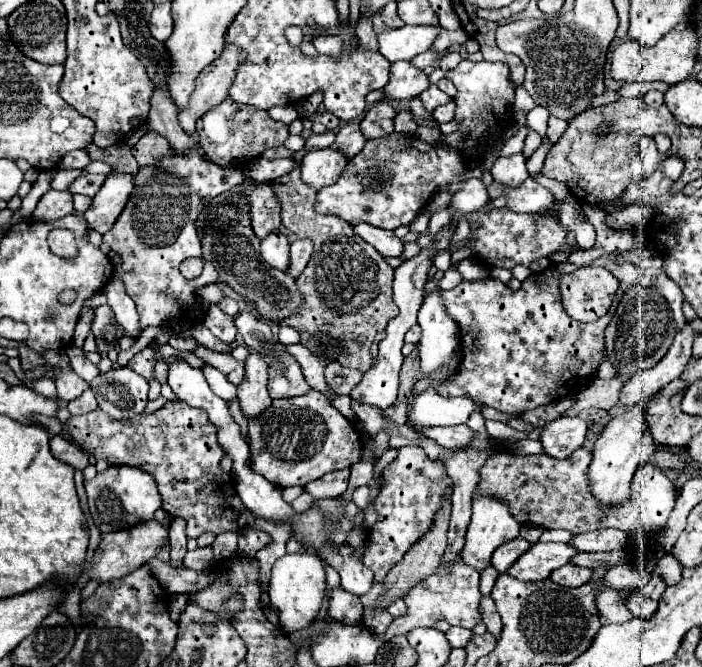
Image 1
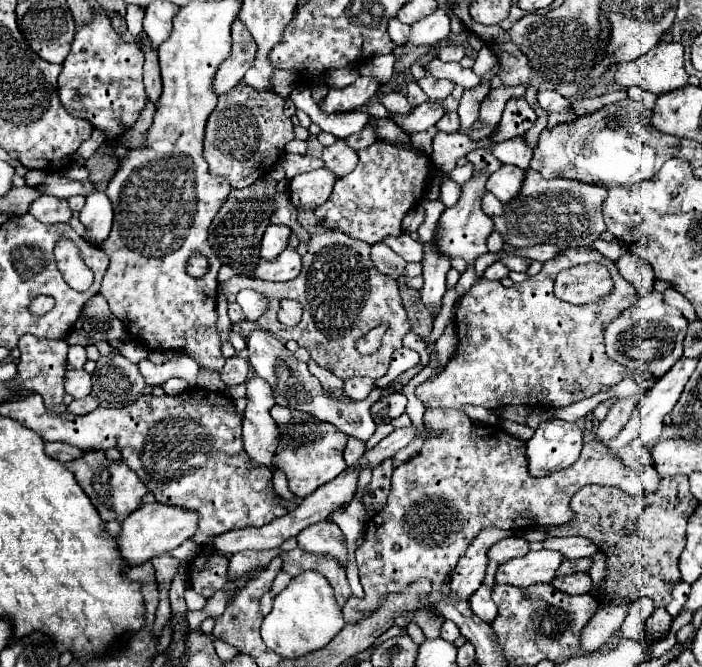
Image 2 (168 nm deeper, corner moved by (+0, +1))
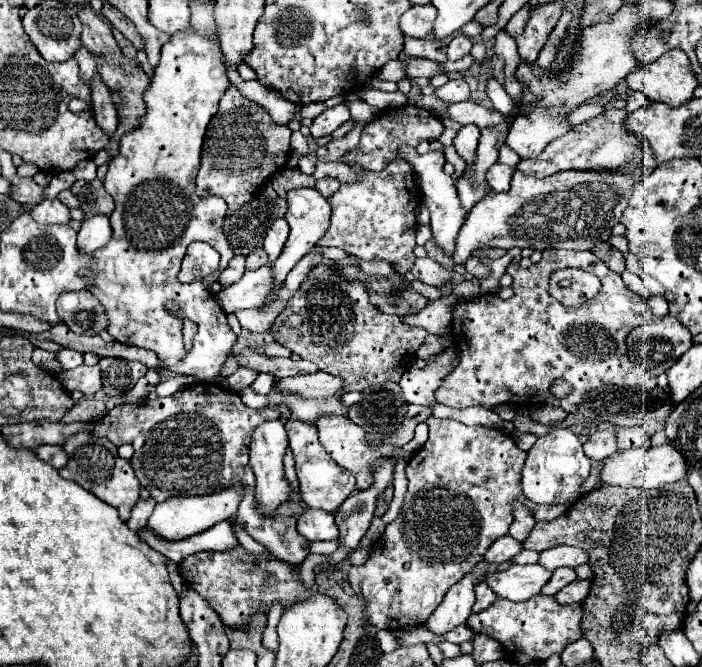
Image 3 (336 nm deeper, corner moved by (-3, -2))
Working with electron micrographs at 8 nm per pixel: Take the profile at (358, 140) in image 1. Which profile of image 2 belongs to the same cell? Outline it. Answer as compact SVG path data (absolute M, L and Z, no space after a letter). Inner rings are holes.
M338 139L334 145L326 147L322 153L322 159L326 163L326 169L330 173L334 173L336 177L348 175L354 169L354 165L358 163L356 151L350 149L342 139Z

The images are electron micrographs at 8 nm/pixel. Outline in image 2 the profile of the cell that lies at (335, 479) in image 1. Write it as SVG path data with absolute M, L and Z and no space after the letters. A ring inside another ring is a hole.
M348 437L346 449L344 449L346 463L348 463L348 465L356 465L356 463L358 463L358 459L364 455L364 451L366 451L366 443L358 441L356 437Z

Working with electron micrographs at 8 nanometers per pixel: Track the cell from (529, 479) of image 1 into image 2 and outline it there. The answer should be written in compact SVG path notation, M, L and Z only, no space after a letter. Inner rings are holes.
M426 409L424 423L432 423L432 437L426 437L424 447L420 453L398 465L392 475L392 491L388 495L386 507L372 517L366 533L364 543L356 549L356 563L360 569L360 583L364 587L364 597L350 597L344 605L344 621L356 623L362 621L366 615L374 613L386 595L390 593L404 593L408 585L418 579L428 579L432 585L444 583L450 573L454 571L458 559L466 553L470 541L486 527L498 529L530 529L538 525L564 525L572 521L570 499L574 493L588 485L614 485L622 491L630 493L632 497L642 495L642 481L636 471L626 467L614 453L600 441L584 443L582 455L572 465L572 469L564 469L562 473L554 473L550 477L530 477L526 469L526 443L508 435L500 427L492 425L474 425L470 417L458 409Z

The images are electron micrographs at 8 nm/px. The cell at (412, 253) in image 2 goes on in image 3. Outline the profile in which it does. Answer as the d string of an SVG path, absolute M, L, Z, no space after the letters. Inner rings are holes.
M417 258L411 272L417 280L421 280L425 284L431 284L431 286L441 286L441 284L451 280L451 272L445 270L433 258Z

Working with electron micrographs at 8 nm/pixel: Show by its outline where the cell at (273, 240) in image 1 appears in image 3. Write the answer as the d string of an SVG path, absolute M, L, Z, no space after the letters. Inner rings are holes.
M277 218L277 220L273 222L273 226L271 226L271 230L267 232L265 244L263 244L263 248L265 248L265 252L269 254L269 260L271 260L271 262L275 262L277 256L281 254L285 242L287 242L287 234L289 234L289 224L287 224L287 220L285 220L285 218Z

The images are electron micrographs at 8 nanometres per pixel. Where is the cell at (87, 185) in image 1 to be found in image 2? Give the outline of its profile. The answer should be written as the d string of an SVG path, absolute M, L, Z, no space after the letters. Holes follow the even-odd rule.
M48 175L44 179L42 185L38 185L38 189L46 195L54 195L60 199L68 199L72 195L90 195L94 191L94 185L90 181L72 181L68 177L60 177L60 175Z

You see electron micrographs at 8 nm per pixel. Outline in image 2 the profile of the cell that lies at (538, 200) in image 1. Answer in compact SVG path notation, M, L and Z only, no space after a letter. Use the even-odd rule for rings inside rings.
M500 165L500 169L496 169L490 175L486 189L494 193L502 203L508 203L512 197L518 195L522 177L524 177L524 171L518 169L516 165Z

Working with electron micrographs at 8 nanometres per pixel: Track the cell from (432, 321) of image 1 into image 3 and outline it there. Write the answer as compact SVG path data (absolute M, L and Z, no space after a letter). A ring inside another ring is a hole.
M403 146L399 150L401 158L407 160L413 170L415 170L415 178L419 182L419 190L423 194L423 204L429 208L431 212L431 232L433 232L433 242L437 248L441 248L447 256L453 256L455 250L455 240L457 234L463 226L465 220L465 210L461 208L457 190L455 190L455 182L451 176L447 176L443 172L443 164L445 164L445 156L441 152L427 152L427 154L417 154L417 148L407 148Z

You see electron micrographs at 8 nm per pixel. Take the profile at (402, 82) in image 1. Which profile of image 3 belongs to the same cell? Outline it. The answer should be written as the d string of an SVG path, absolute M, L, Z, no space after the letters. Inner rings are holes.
M449 80L447 84L435 88L435 96L443 102L463 102L469 100L469 94L471 90L465 80Z

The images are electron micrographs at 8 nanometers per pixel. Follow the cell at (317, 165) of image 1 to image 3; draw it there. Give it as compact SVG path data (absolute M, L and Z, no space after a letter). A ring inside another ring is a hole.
M293 188L287 192L287 214L285 214L291 232L287 238L287 244L281 252L281 256L273 262L273 272L275 272L275 286L279 288L285 282L285 276L291 272L291 268L307 254L311 248L319 242L319 238L325 234L329 228L329 218L331 218L331 204L327 202L325 196L321 196L315 188Z

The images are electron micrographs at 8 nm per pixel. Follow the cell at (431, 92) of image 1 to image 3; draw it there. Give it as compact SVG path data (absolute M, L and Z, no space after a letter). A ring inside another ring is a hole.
M407 104L403 108L397 108L397 110L387 110L387 112L381 112L379 118L375 118L373 122L369 122L365 128L363 128L363 134L361 134L361 142L357 146L357 152L349 152L345 156L343 162L347 164L361 164L363 168L367 170L383 170L395 156L397 148L401 144L409 144L409 146L417 146L421 140L427 140L427 138L439 138L441 132L445 130L443 122L433 116L429 110L425 108L419 108L419 106L413 106L413 104Z

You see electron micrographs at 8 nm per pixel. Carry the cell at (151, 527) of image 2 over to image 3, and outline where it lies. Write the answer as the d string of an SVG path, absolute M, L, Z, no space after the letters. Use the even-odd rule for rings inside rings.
M229 488L225 492L215 492L215 494L207 494L207 496L177 496L177 498L169 498L161 504L155 504L153 514L147 520L147 530L151 530L155 536L159 536L161 540L185 540L193 534L203 532L205 528L211 528L223 520L229 520L235 512L237 512L237 504L241 500L241 492L237 492L237 488Z

